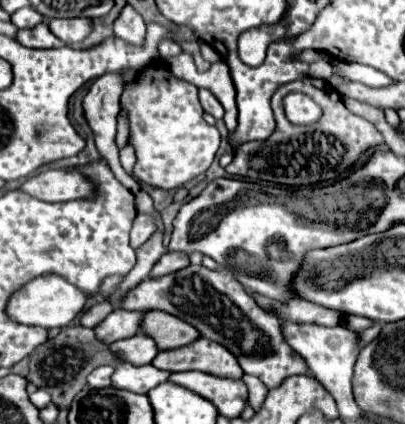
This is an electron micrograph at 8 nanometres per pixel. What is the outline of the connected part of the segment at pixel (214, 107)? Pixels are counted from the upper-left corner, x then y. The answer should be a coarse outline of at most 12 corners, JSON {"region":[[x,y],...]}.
{"region":[[199,88],[199,100],[207,114],[215,120],[223,118],[217,98]]}

